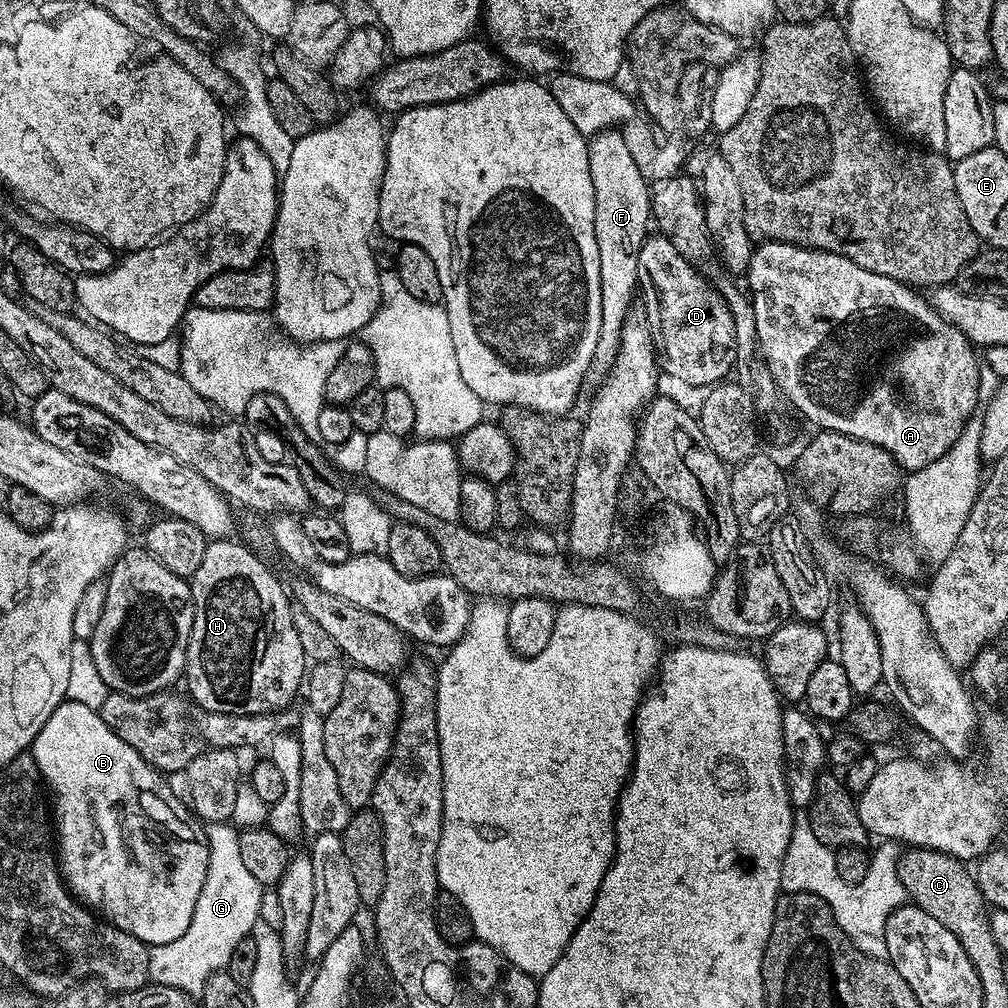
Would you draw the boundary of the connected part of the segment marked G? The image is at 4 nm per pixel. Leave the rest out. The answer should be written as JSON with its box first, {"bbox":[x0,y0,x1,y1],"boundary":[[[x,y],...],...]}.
{"bbox":[148,861,262,998],"boundary":[[[239,861],[228,863],[226,866],[209,863],[206,882],[202,886],[202,894],[198,894],[198,906],[194,906],[194,918],[190,918],[190,926],[186,926],[186,934],[174,942],[154,944],[148,949],[148,979],[153,985],[172,987],[185,991],[186,994],[200,998],[206,980],[212,974],[227,969],[230,954],[234,954],[234,946],[242,942],[242,938],[251,933],[256,920],[260,919],[260,898],[262,885],[242,866]]]}

